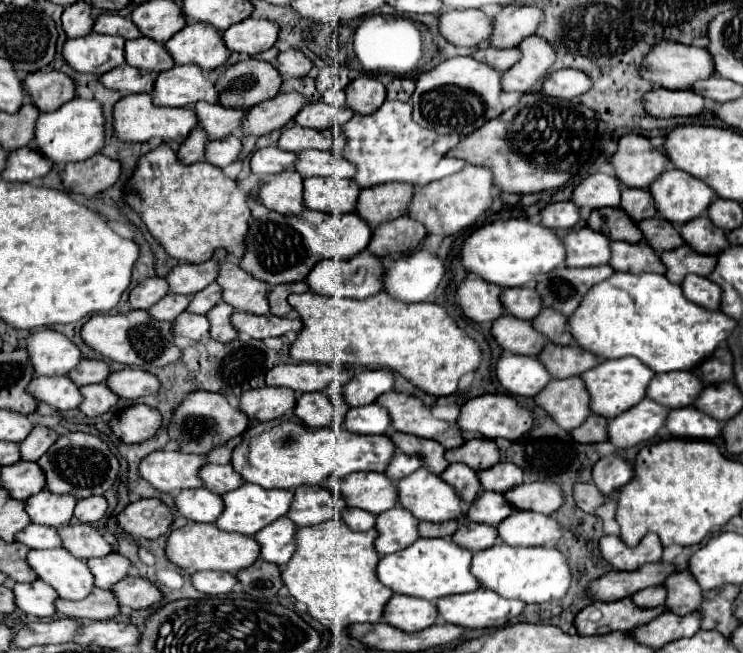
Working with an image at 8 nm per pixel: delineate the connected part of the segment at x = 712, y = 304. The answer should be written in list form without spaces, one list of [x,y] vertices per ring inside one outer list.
[[[688,275],[682,281],[682,291],[692,303],[700,303],[700,307],[706,309],[720,309],[722,303],[722,289],[720,285],[712,283],[710,279],[702,279],[700,275]]]

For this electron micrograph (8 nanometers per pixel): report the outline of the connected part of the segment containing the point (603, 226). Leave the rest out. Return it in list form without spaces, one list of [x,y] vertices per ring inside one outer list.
[[[602,207],[594,209],[588,217],[588,227],[594,231],[604,231],[612,241],[628,241],[628,243],[640,243],[644,241],[644,235],[636,221],[632,221],[626,211],[620,207]]]

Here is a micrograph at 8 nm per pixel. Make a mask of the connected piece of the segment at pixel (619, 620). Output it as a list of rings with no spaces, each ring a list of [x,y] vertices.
[[[630,597],[612,603],[594,601],[576,615],[574,627],[578,635],[608,635],[612,631],[630,633],[634,627],[650,623],[664,611],[668,609],[666,607],[640,609],[638,605],[632,603]]]

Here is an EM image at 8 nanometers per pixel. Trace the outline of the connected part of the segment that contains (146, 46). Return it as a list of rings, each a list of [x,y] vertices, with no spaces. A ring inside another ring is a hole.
[[[148,37],[126,41],[126,63],[132,67],[146,69],[150,73],[162,73],[176,65],[164,43],[158,43]]]

